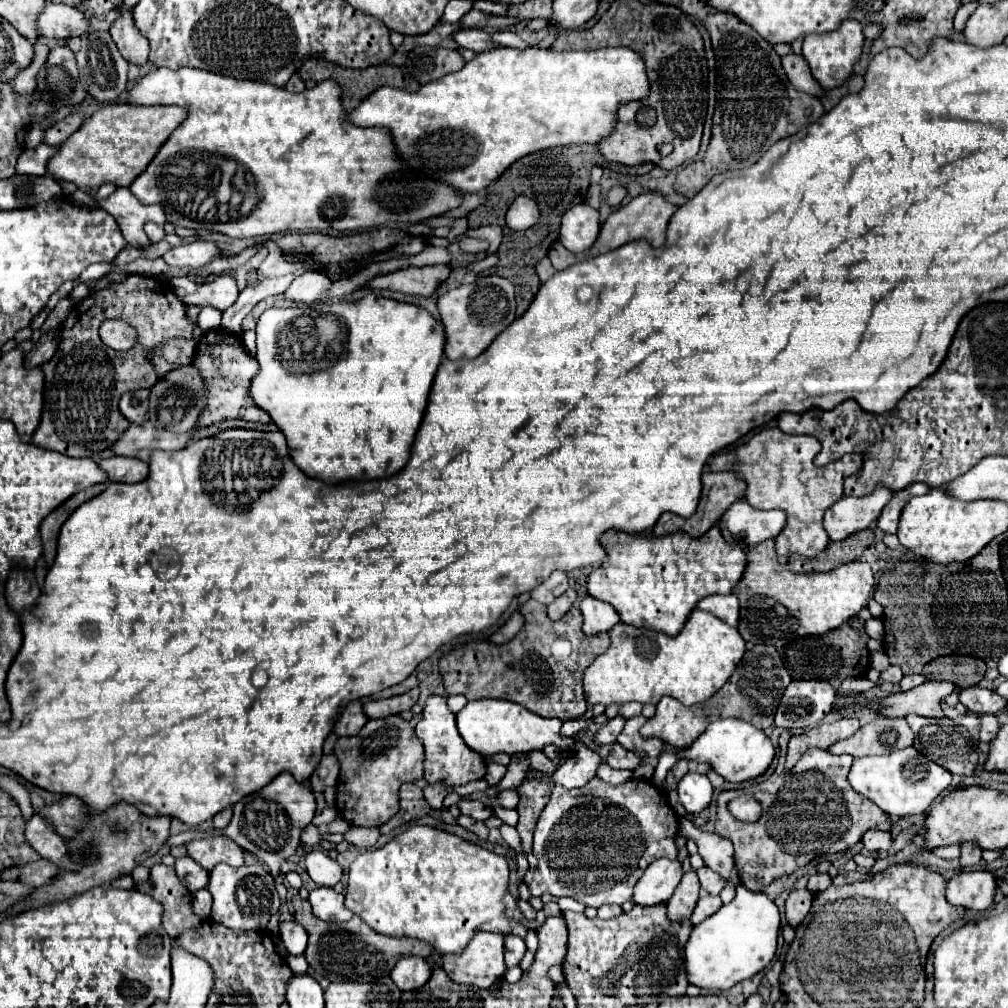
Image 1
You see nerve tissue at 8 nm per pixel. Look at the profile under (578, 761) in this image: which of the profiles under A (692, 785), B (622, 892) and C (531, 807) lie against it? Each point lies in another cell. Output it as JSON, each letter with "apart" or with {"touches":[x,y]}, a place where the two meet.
{"A":"apart","B":{"touches":[573,787]},"C":{"touches":[547,780]}}

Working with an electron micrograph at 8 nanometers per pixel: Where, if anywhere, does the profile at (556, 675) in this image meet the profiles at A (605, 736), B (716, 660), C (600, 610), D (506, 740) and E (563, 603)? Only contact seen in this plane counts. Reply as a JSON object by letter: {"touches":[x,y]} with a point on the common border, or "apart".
{"A":"apart","B":{"touches":[588,665]},"C":{"touches":[582,625]},"D":{"touches":[520,704]},"E":{"touches":[556,619]}}

